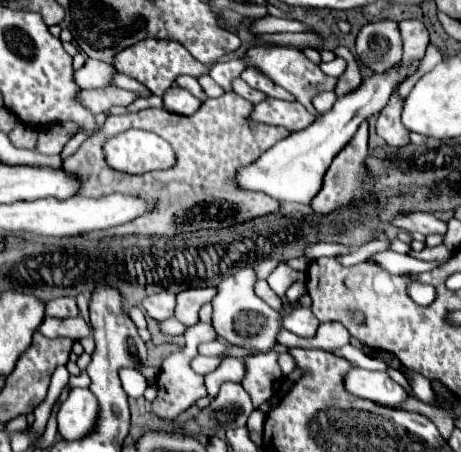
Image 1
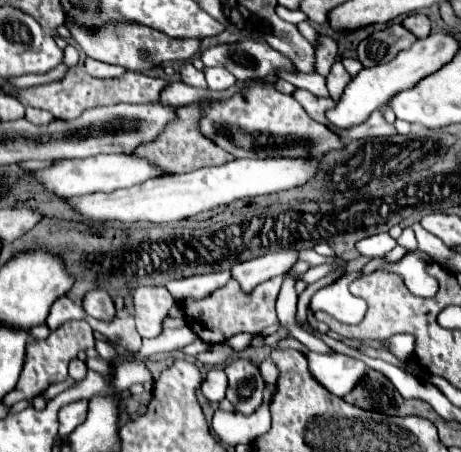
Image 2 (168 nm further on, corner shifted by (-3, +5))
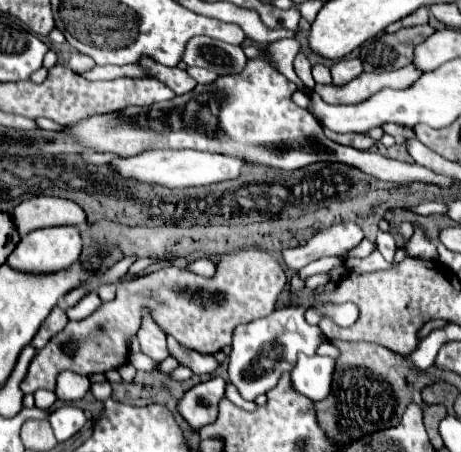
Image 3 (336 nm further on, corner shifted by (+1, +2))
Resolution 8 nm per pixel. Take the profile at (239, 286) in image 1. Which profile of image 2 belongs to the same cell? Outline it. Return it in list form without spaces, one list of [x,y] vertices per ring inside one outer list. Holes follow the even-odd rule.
[[[297,250],[273,252],[273,254],[265,254],[265,256],[235,264],[231,268],[231,274],[235,280],[241,282],[243,290],[253,290],[257,284],[273,278],[275,274],[289,272],[297,260],[299,260]]]

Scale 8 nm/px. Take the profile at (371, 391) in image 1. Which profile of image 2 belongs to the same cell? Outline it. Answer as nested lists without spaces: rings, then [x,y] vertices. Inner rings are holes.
[[[307,352],[307,362],[311,376],[339,398],[359,382],[359,374],[363,374],[363,370],[369,370],[361,360],[347,354]]]

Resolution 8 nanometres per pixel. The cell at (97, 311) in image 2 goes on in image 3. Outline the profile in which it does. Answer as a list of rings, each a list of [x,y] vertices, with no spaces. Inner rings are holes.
[[[91,291],[91,293],[87,293],[77,305],[73,305],[73,307],[67,309],[67,317],[69,317],[69,319],[83,319],[83,317],[89,317],[95,309],[99,309],[99,305],[101,305],[99,295],[97,295],[95,291]]]

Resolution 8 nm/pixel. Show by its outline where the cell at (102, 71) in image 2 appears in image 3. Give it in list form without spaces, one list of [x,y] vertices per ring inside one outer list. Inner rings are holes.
[[[75,53],[69,57],[69,67],[75,71],[75,73],[85,73],[87,69],[93,69],[95,67],[95,61],[87,55],[81,55],[81,53]]]

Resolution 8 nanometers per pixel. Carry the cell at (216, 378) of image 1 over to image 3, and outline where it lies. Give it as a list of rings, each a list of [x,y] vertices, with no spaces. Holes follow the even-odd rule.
[[[213,377],[189,389],[185,397],[179,401],[179,413],[189,421],[193,427],[203,427],[215,421],[217,417],[217,403],[223,399],[225,381],[221,377]]]

